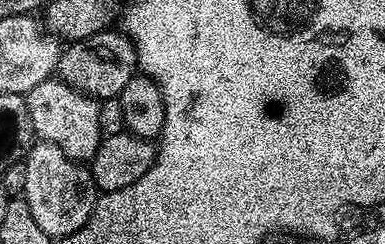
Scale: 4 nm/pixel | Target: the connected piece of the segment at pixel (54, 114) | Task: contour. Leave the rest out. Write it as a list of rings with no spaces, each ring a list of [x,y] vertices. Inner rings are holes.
[[[50,77],[39,82],[39,85],[24,94],[27,113],[31,113],[31,125],[37,139],[43,143],[59,145],[67,157],[78,161],[91,161],[102,141],[99,125],[100,102],[76,91],[59,77]]]

